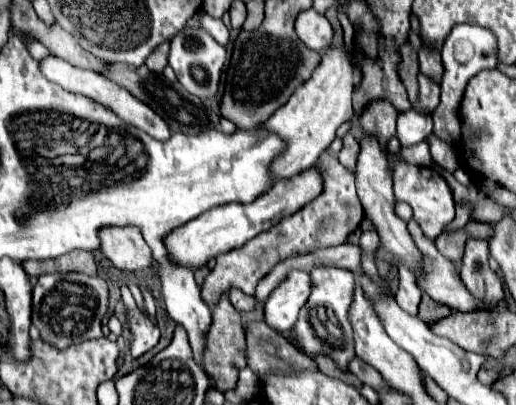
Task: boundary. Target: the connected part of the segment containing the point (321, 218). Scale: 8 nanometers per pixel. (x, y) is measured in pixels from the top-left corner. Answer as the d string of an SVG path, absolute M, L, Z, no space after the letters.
M323 153L319 157L319 165L323 169L325 191L313 203L307 203L301 211L283 219L281 223L271 227L271 231L257 235L255 239L251 239L243 247L231 249L223 255L217 255L217 265L205 277L205 281L201 285L201 299L209 307L217 305L221 295L229 295L229 291L233 287L241 289L245 295L253 295L257 283L279 261L285 261L287 257L293 257L293 255L307 255L307 253L317 251L321 247L341 245L347 241L347 235L359 227L359 223L363 221L363 207L361 207L357 193L355 193L353 175L347 169L343 169L343 165L335 157L331 157L329 153Z

